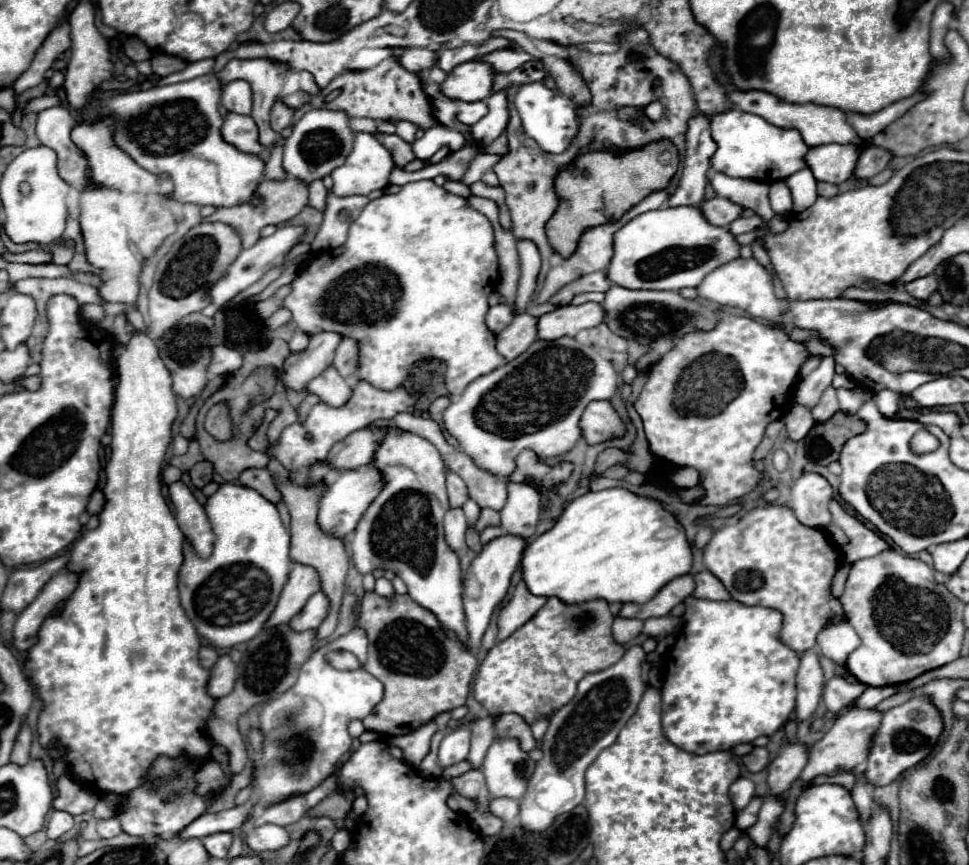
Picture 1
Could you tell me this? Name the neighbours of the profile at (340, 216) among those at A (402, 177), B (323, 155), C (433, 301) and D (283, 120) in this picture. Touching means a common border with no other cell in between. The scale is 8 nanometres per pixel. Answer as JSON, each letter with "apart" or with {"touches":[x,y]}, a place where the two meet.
{"A":"apart","B":"apart","C":{"touches":[346,235]},"D":"apart"}

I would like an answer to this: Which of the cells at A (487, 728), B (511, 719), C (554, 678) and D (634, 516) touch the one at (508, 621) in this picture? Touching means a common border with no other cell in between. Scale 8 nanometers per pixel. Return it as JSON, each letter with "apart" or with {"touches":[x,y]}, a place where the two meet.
{"A":"apart","B":"apart","C":{"touches":[525,622]},"D":{"touches":[531,591]}}

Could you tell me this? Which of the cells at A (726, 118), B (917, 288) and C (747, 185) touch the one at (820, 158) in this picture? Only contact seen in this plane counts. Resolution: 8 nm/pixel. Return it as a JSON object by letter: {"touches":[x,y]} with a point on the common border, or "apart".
{"A":{"touches":[805,158]},"B":"apart","C":"apart"}

